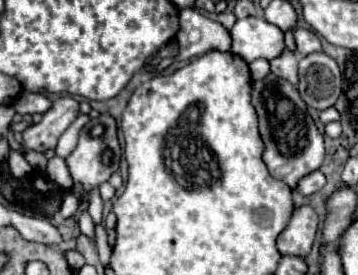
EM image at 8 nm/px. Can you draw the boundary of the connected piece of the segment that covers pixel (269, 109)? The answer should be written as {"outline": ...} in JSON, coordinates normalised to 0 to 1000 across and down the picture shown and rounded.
{"outline":[[[749,269],[732,291],[704,298],[704,385],[721,415],[721,473],[737,516],[732,589],[743,596],[749,625],[771,647],[799,662],[810,684],[832,669],[832,647],[888,618],[905,589],[905,502],[877,458],[872,422],[860,415],[855,371],[838,356],[832,327],[777,284],[771,269]]]}

